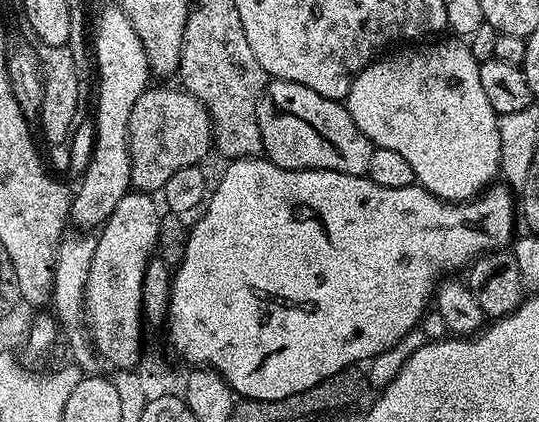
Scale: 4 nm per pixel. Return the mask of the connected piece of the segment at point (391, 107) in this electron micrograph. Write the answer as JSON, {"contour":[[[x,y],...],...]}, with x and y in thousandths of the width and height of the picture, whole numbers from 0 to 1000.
{"contour":[[[850,90],[833,92],[761,109],[755,123],[696,140],[657,182],[638,244],[653,270],[653,289],[668,299],[696,351],[735,355],[735,365],[755,379],[781,443],[818,474],[855,479],[878,474],[911,443],[926,415],[931,393],[926,273],[913,261],[913,242],[905,242],[891,204],[891,147],[876,128],[870,102]]]}

